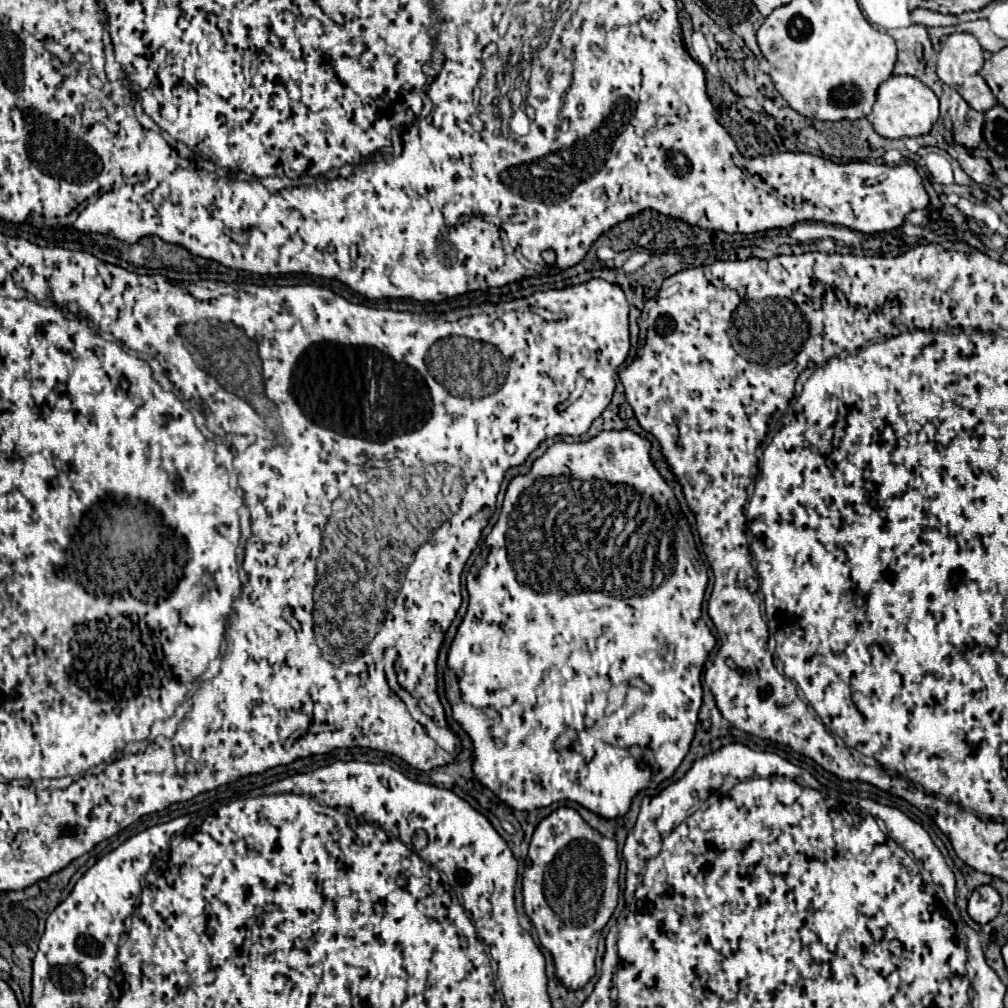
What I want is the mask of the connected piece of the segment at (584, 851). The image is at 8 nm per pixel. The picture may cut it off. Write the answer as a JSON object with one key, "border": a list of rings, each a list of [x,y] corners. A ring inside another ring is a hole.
{"border":[[[561,806],[543,818],[531,838],[529,858],[523,872],[523,900],[525,914],[533,922],[539,942],[553,954],[559,980],[567,988],[583,988],[595,974],[595,956],[599,934],[609,922],[619,898],[619,860],[615,840],[591,828],[577,810]]]}

